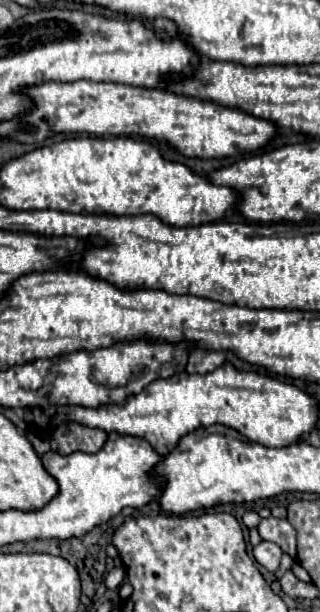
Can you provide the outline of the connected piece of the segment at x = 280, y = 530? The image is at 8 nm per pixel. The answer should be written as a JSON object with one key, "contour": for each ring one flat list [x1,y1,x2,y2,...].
{"contour":[[269,516,269,518,261,520,257,530,263,540,275,542,283,552,287,552,295,560,295,554,297,554,295,552,295,528,287,520]]}

